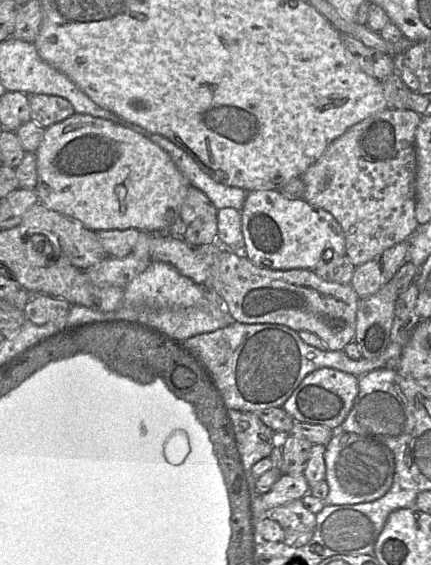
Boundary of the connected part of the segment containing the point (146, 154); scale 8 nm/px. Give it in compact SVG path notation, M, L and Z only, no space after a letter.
M75 113L46 128L35 152L38 202L50 210L80 221L95 232L134 228L150 233L180 230L180 211L190 183L169 154L143 134L110 120Z

